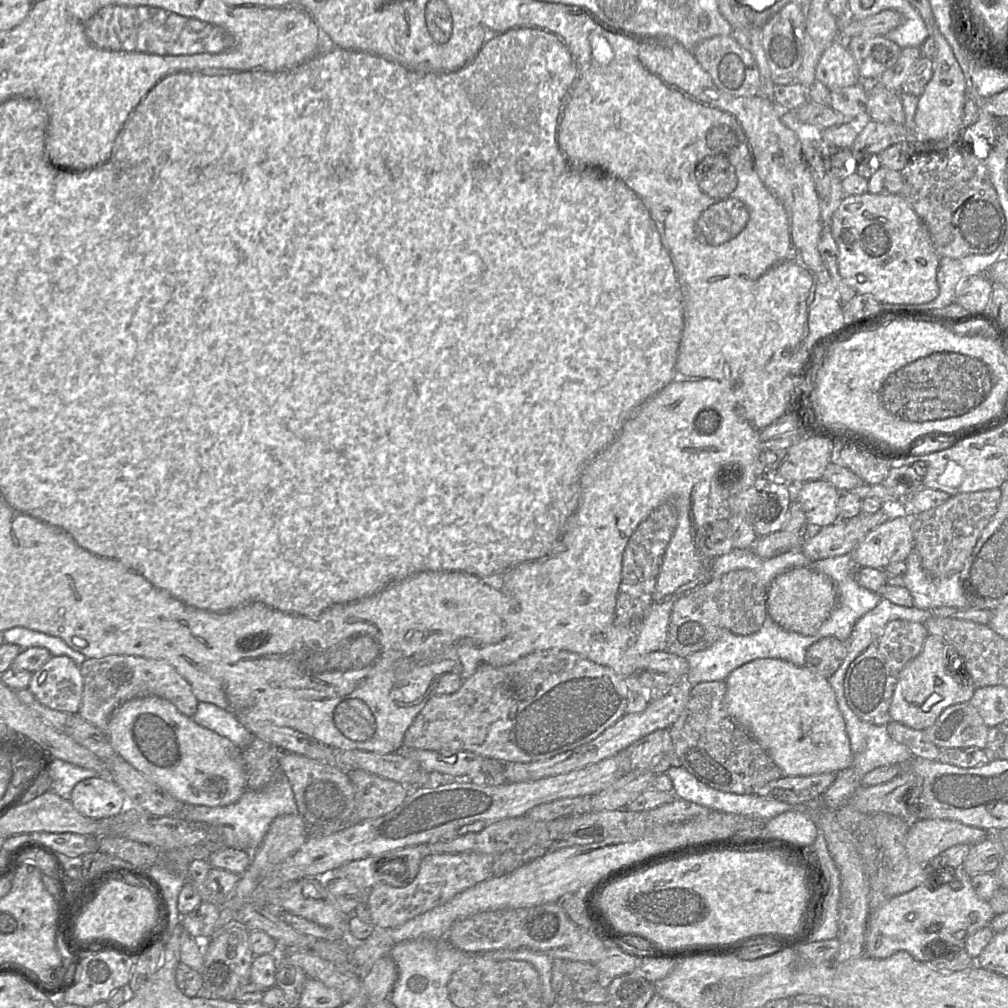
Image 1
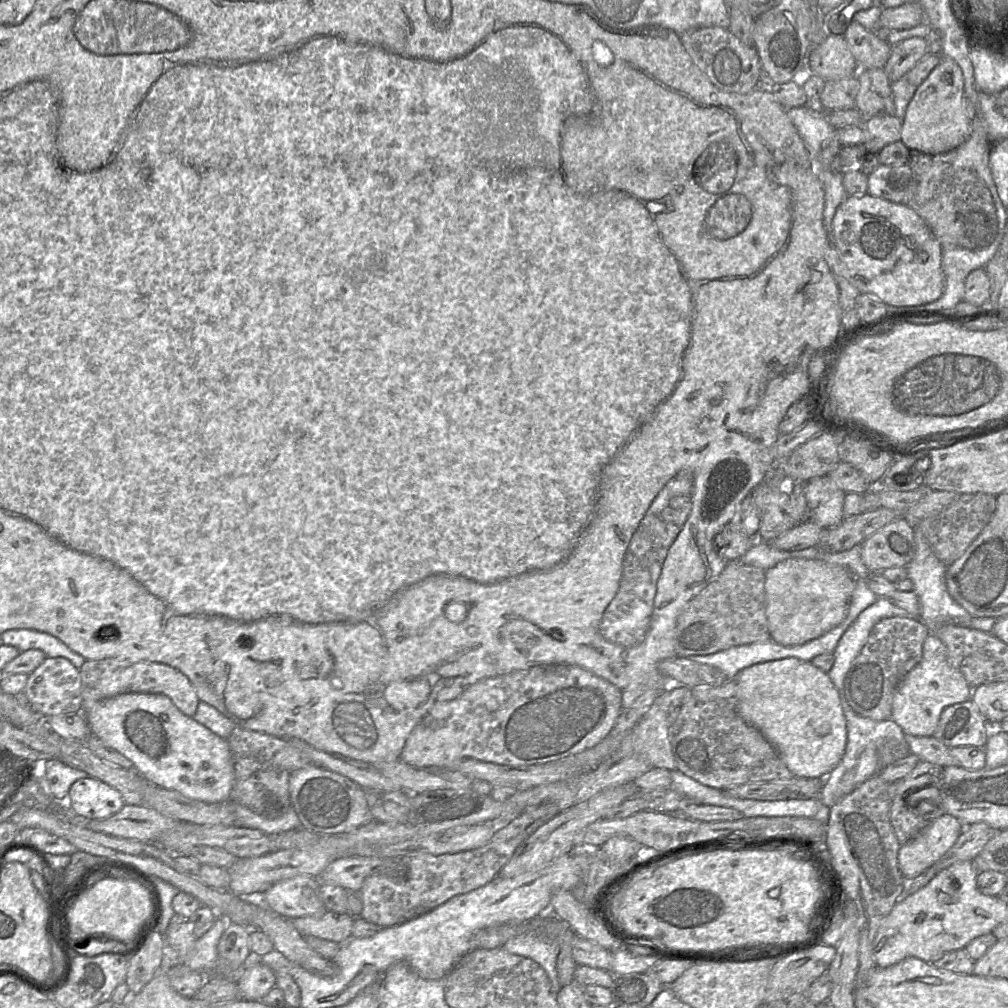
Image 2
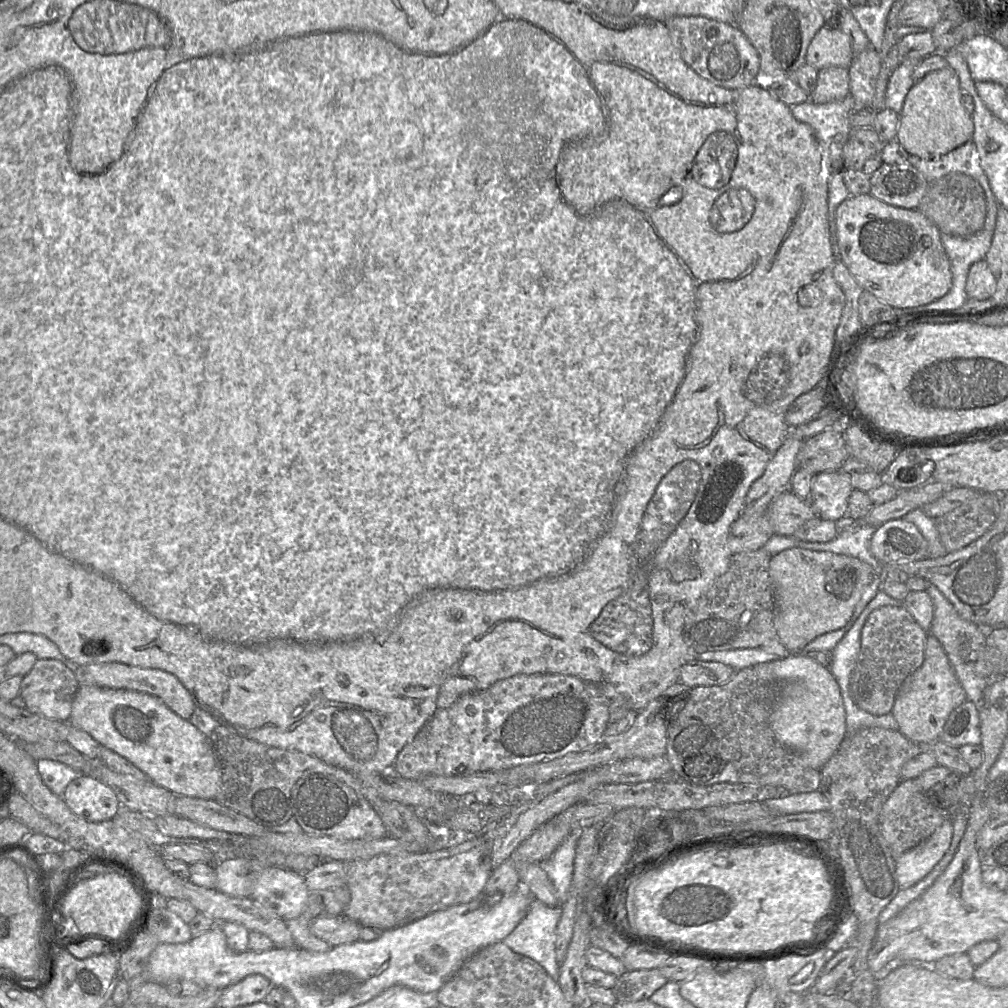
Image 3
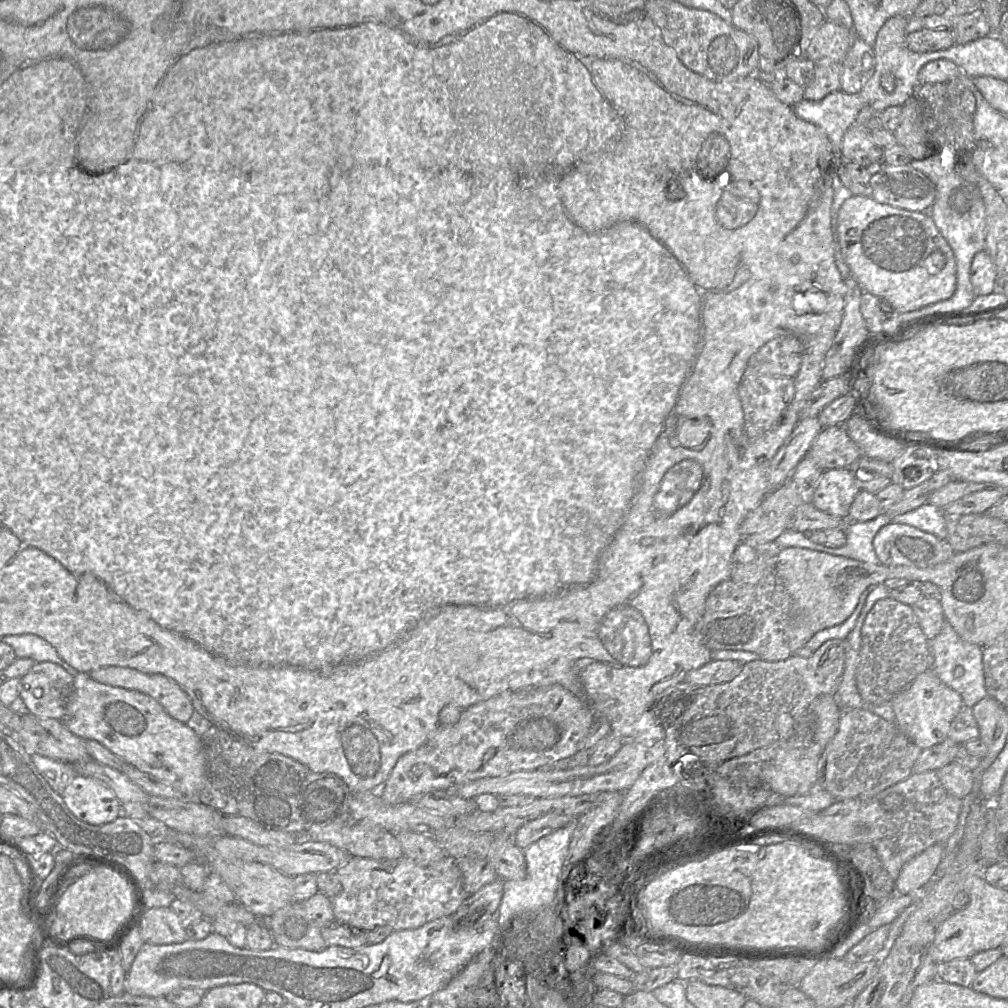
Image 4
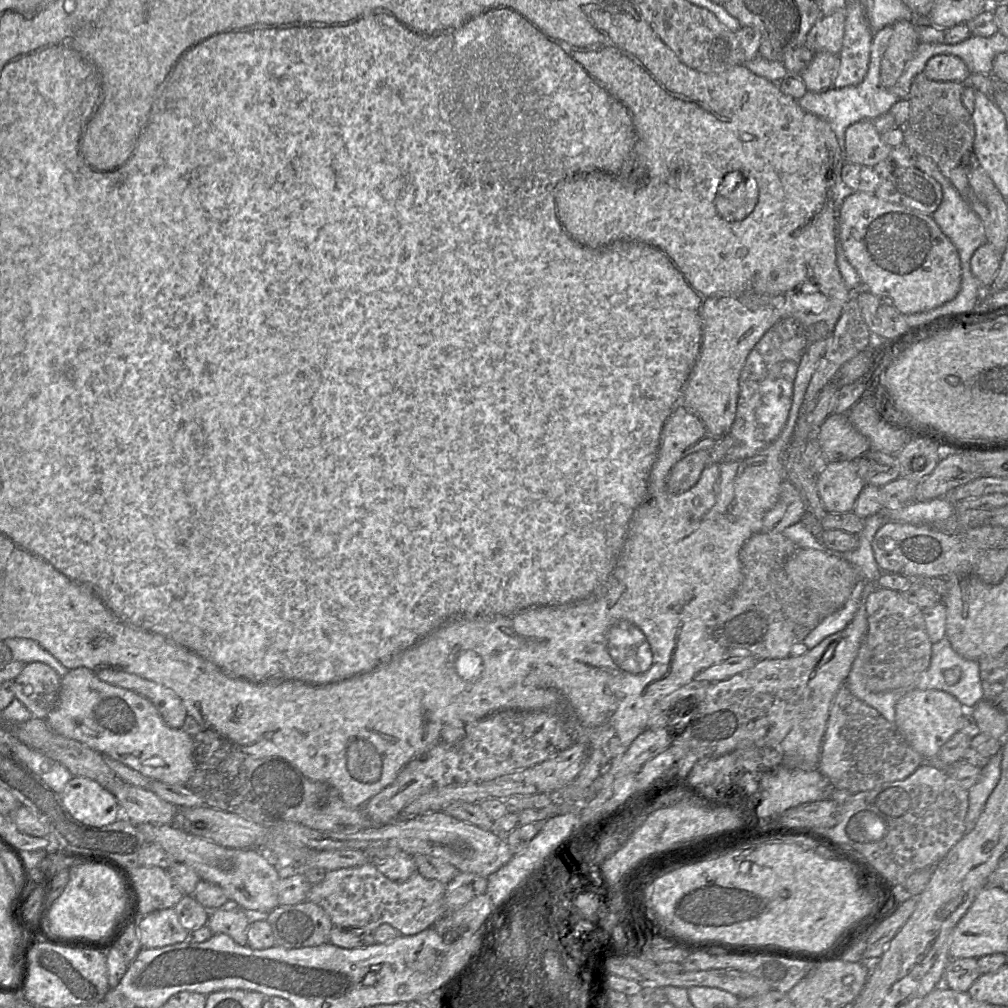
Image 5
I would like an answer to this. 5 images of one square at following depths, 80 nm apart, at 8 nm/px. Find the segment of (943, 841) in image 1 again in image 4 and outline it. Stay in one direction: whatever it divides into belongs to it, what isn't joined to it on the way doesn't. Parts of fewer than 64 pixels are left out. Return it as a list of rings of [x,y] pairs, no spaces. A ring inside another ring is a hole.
[[[931,845],[905,863],[895,881],[896,891],[900,894],[909,894],[925,886],[935,874],[944,856],[944,845]]]

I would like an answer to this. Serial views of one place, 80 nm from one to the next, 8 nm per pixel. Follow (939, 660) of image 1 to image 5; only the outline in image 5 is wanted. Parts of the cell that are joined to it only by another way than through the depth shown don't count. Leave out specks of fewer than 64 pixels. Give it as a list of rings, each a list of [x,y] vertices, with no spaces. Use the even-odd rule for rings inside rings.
[[[913,689],[896,704],[895,723],[904,739],[923,757],[923,763],[944,770],[947,765],[938,759],[939,751],[960,730],[964,706],[953,695],[937,689]]]

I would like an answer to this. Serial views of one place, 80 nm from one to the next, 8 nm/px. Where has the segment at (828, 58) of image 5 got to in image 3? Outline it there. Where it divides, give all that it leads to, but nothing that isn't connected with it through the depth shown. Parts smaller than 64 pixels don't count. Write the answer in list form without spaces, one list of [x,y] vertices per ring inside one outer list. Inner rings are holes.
[[[829,67],[818,70],[817,83],[809,101],[823,104],[841,101],[850,96],[848,69]]]

